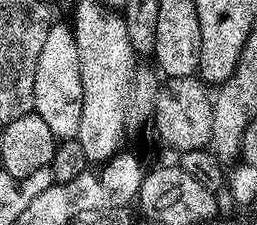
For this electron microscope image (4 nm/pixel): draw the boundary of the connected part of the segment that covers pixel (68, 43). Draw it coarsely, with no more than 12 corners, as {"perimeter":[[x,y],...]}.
{"perimeter":[[53,21],[38,56],[34,113],[56,139],[82,120],[78,44]]}

